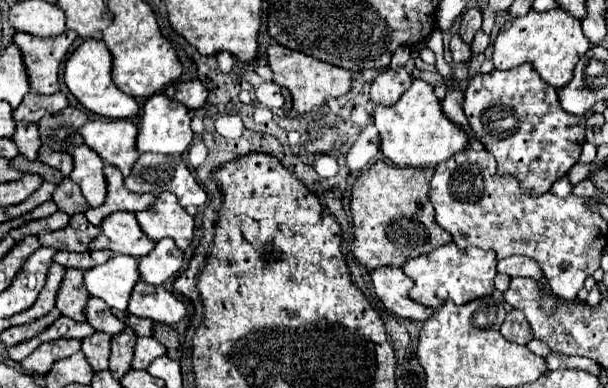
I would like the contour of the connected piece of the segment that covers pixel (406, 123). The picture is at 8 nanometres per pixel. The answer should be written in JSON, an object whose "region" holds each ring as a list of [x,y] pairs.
{"region":[[[414,78],[412,86],[402,94],[398,104],[394,106],[376,106],[374,112],[374,124],[380,132],[380,152],[392,160],[396,166],[436,166],[450,156],[462,152],[468,148],[470,138],[468,132],[452,122],[440,106],[438,96],[434,94],[434,88],[420,80]]]}

